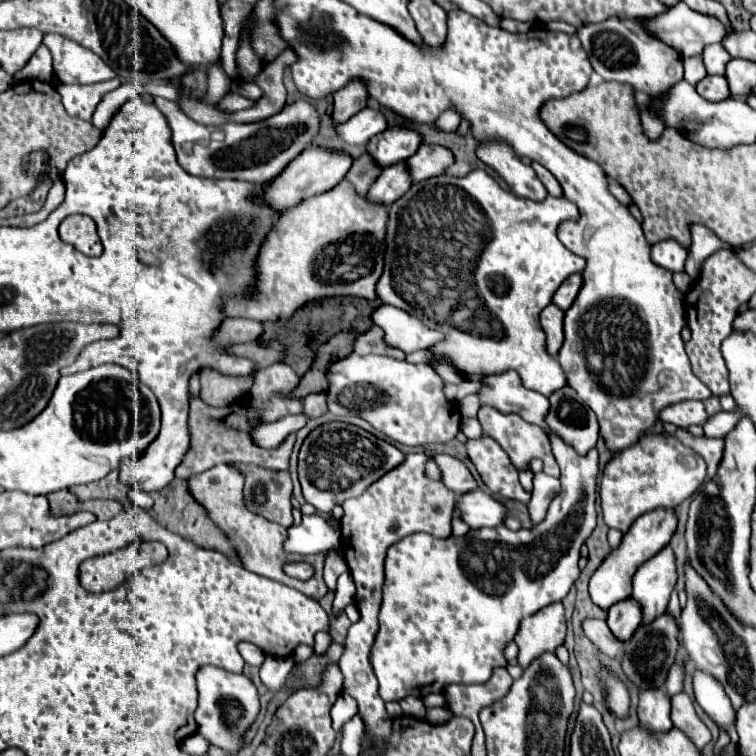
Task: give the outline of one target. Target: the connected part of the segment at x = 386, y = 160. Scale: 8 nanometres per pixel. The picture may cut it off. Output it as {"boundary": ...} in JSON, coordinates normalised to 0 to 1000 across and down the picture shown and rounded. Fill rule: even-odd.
{"boundary":[[[519,167],[511,169],[505,177],[497,177],[487,188],[487,201],[495,206],[500,217],[511,222],[521,214],[540,212],[542,206],[548,206],[556,190],[558,190],[558,180],[550,172]]]}

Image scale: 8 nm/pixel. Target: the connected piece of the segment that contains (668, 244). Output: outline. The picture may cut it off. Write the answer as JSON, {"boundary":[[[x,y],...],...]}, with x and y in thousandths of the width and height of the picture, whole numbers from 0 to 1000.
{"boundary":[[[889,317],[865,323],[862,333],[860,333],[862,347],[886,360],[902,360],[907,339],[910,339],[907,331],[902,325],[897,325],[897,320],[889,320]]]}

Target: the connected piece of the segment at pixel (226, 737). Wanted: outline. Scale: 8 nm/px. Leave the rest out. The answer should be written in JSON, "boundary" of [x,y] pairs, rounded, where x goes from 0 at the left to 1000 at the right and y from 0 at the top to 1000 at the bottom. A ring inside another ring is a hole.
{"boundary":[[[270,881],[259,892],[262,899],[262,939],[259,939],[259,955],[262,955],[262,968],[283,987],[304,995],[312,992],[320,984],[328,960],[339,952],[344,942],[344,929],[341,929],[341,913],[333,905],[333,899],[323,892],[310,892],[286,881]],[[304,950],[312,950],[307,959]]]}

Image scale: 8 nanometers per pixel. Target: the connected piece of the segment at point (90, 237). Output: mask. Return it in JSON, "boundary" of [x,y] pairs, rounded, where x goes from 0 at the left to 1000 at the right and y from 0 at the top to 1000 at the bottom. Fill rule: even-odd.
{"boundary":[[[95,286],[79,296],[79,315],[116,339],[132,339],[135,323],[127,299],[114,286]]]}

